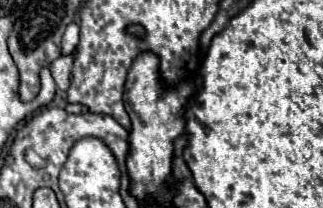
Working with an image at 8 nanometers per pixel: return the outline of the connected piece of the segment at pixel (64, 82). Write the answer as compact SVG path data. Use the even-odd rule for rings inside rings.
M60 56L50 64L50 74L60 90L68 90L70 86L70 70L72 70L72 56Z

